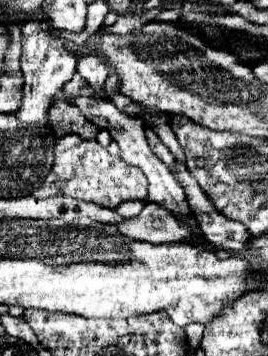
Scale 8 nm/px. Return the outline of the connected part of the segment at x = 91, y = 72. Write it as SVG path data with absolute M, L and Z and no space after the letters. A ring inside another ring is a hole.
M93 53L93 55L83 55L83 57L79 57L77 73L79 73L81 77L85 77L91 87L103 87L105 79L107 79L107 75L109 75L109 69L107 69L105 59Z

